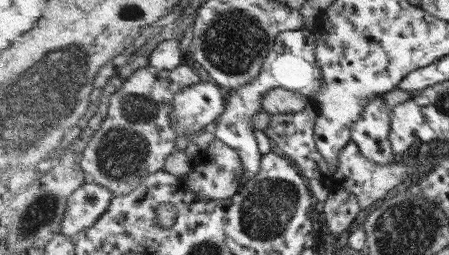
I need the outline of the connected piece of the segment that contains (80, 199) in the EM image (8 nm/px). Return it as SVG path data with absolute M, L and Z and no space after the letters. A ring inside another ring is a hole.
M88 180L70 197L59 234L74 239L85 229L95 226L113 198L114 195L107 187Z

